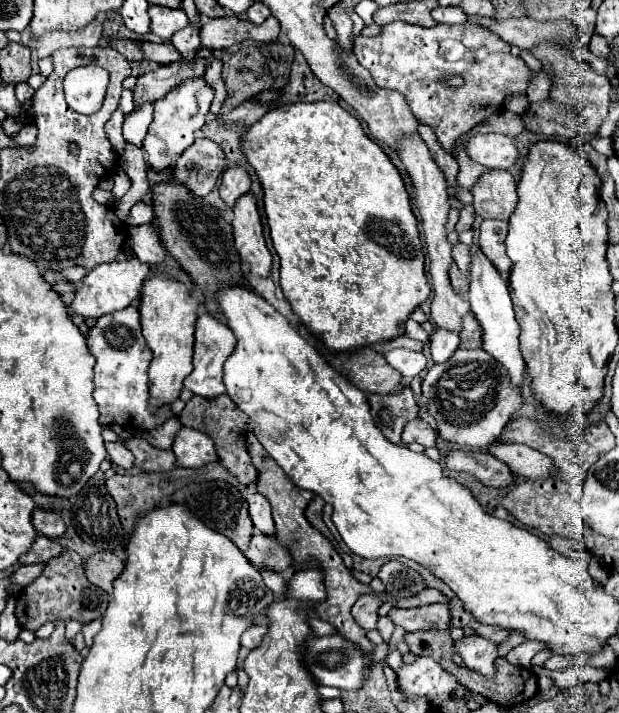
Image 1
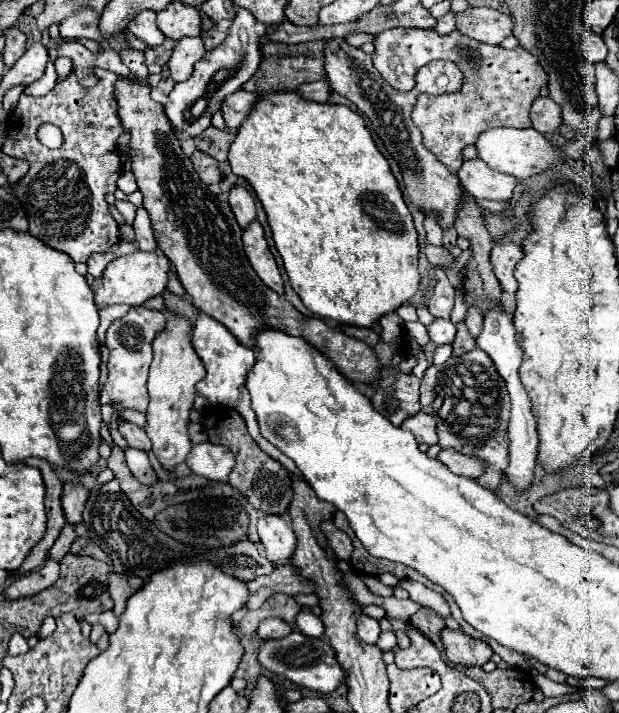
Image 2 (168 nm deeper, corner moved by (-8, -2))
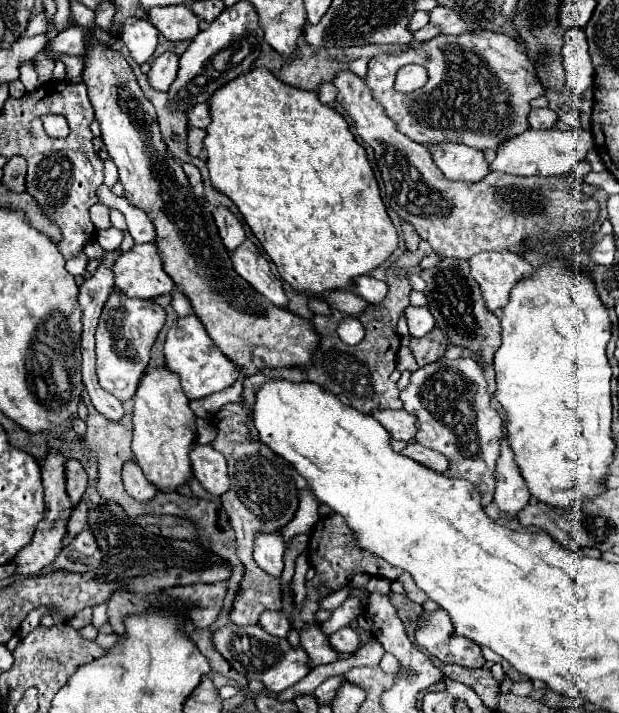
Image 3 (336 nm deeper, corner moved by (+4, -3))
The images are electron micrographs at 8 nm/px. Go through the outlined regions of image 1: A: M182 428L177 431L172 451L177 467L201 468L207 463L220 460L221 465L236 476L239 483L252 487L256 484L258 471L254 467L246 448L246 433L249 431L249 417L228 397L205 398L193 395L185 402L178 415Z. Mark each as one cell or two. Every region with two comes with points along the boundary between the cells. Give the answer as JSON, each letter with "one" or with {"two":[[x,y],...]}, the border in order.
{"A":{"two":[[182,426],[198,428],[205,432],[213,442],[219,459]]}}

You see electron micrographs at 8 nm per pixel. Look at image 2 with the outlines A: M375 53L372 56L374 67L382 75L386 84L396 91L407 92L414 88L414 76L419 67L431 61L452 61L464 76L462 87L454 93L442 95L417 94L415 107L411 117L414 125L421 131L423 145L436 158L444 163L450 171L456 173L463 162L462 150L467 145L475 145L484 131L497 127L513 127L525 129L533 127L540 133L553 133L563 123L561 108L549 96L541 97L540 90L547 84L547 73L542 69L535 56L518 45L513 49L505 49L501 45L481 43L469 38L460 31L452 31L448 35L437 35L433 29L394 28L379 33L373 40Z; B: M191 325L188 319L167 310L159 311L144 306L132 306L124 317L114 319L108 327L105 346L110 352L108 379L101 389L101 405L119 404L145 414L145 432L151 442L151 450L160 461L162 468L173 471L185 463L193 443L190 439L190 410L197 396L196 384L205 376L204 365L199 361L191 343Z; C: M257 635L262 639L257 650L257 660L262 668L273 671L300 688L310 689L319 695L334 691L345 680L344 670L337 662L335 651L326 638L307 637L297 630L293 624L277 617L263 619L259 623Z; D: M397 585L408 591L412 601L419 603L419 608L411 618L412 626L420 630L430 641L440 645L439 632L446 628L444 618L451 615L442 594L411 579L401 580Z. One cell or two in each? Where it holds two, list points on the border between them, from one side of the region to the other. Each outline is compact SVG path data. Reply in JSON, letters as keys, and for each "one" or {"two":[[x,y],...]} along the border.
{"A":{"two":[[539,95],[531,103],[528,111],[531,125]]},"B":{"two":[[164,311],[166,322],[152,341],[152,360],[146,379],[148,401],[145,413]]},"C":{"two":[[292,629],[285,636],[262,640]]},"D":{"two":[[419,606],[430,607],[443,618]]}}

